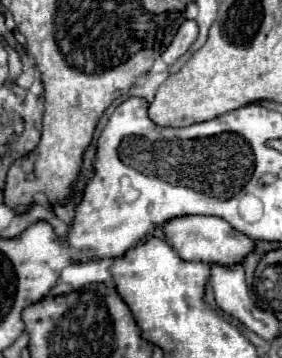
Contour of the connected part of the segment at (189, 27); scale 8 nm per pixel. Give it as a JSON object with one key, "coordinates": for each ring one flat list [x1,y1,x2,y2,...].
{"coordinates":[[185,20,185,22,179,26,173,42,171,42,171,44,167,46,167,50,161,54,163,62,165,62,165,64,173,64,179,56,183,56,183,54,191,48,191,44,195,42,195,38,197,38,197,22,195,22,195,20]]}

